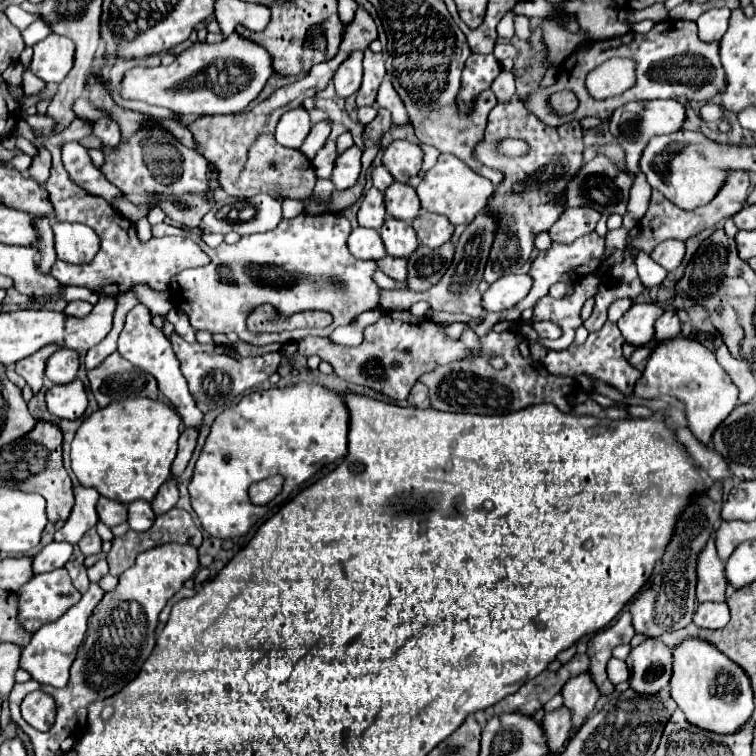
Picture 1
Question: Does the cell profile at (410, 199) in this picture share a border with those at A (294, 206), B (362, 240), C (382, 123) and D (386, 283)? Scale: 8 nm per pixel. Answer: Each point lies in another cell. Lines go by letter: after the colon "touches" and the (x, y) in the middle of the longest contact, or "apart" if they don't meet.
A: apart
B: apart
C: apart
D: apart

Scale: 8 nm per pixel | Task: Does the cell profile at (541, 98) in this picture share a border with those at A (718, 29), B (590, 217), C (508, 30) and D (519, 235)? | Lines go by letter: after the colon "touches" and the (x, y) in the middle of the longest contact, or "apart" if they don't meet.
A: touches (702, 39)
B: apart
C: apart
D: touches (543, 121)

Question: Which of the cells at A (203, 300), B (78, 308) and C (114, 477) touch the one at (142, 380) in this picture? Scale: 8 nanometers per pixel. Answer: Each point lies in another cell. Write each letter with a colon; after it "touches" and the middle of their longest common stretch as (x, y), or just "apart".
A: apart
B: apart
C: touches (129, 398)

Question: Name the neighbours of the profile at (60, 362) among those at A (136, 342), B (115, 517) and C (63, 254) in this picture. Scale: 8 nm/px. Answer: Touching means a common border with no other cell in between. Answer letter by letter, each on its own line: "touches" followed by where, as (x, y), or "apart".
A: apart
B: apart
C: apart

